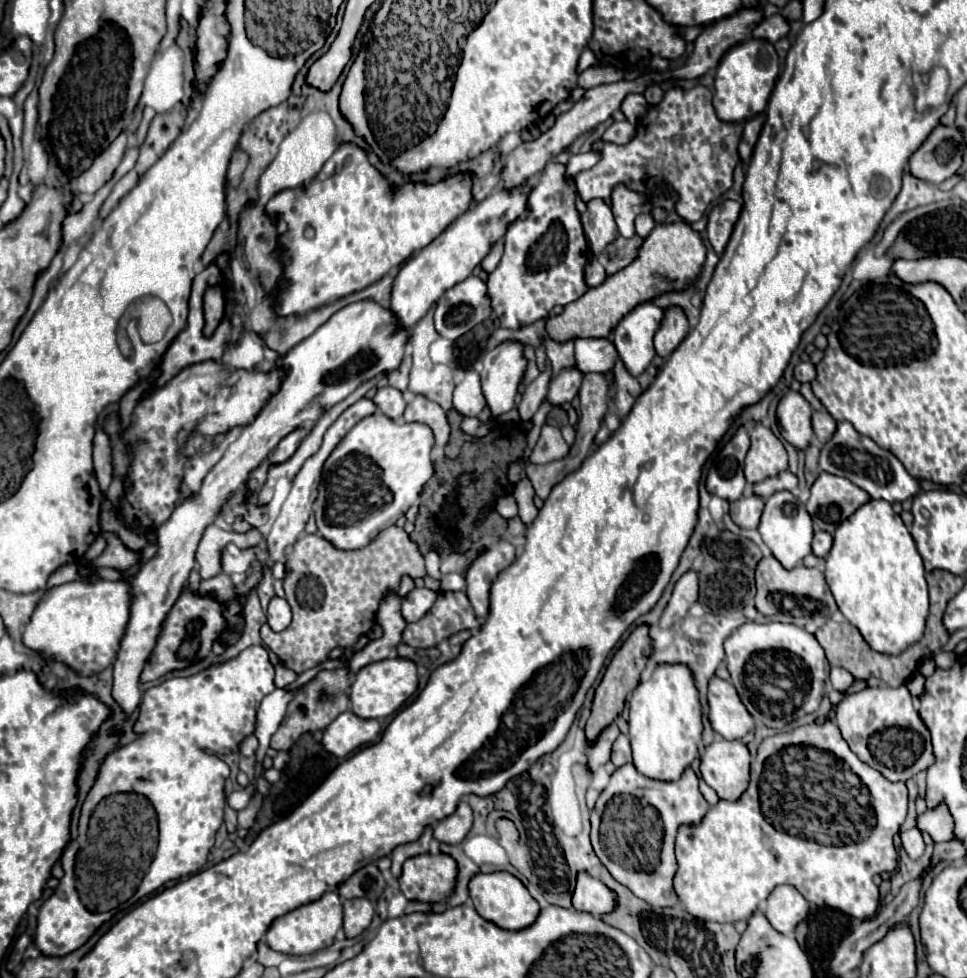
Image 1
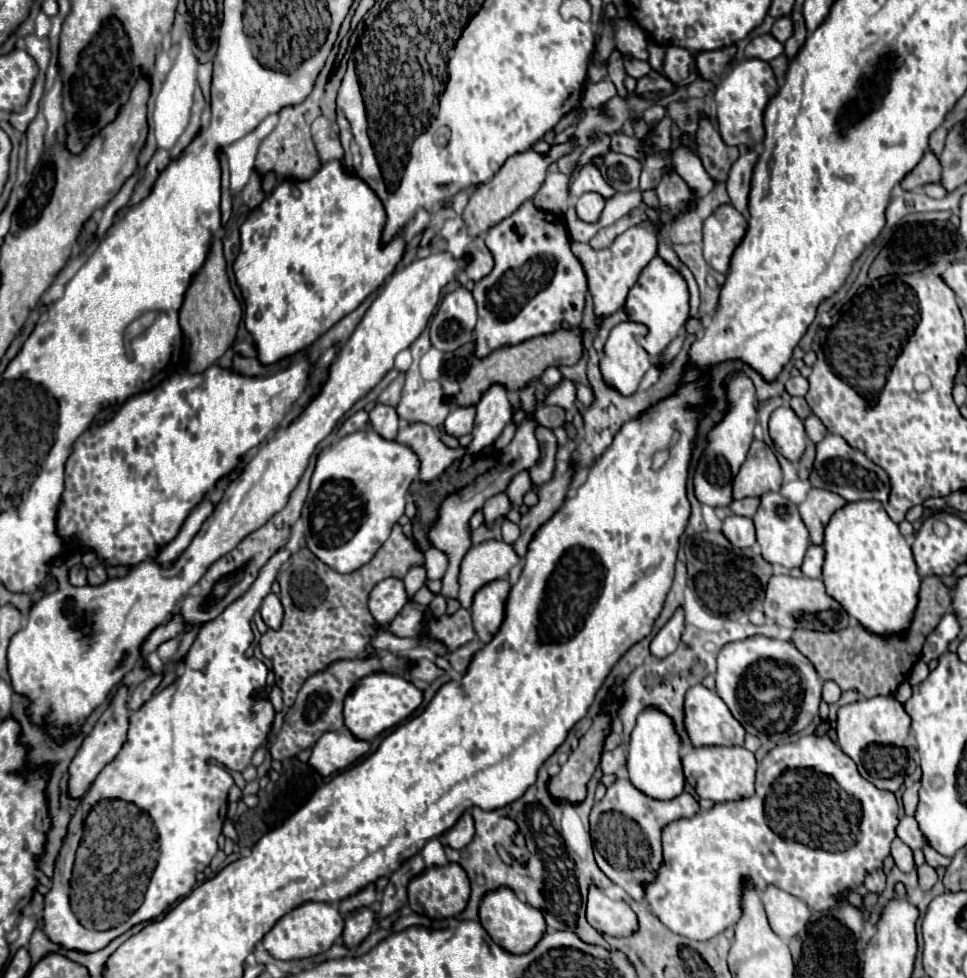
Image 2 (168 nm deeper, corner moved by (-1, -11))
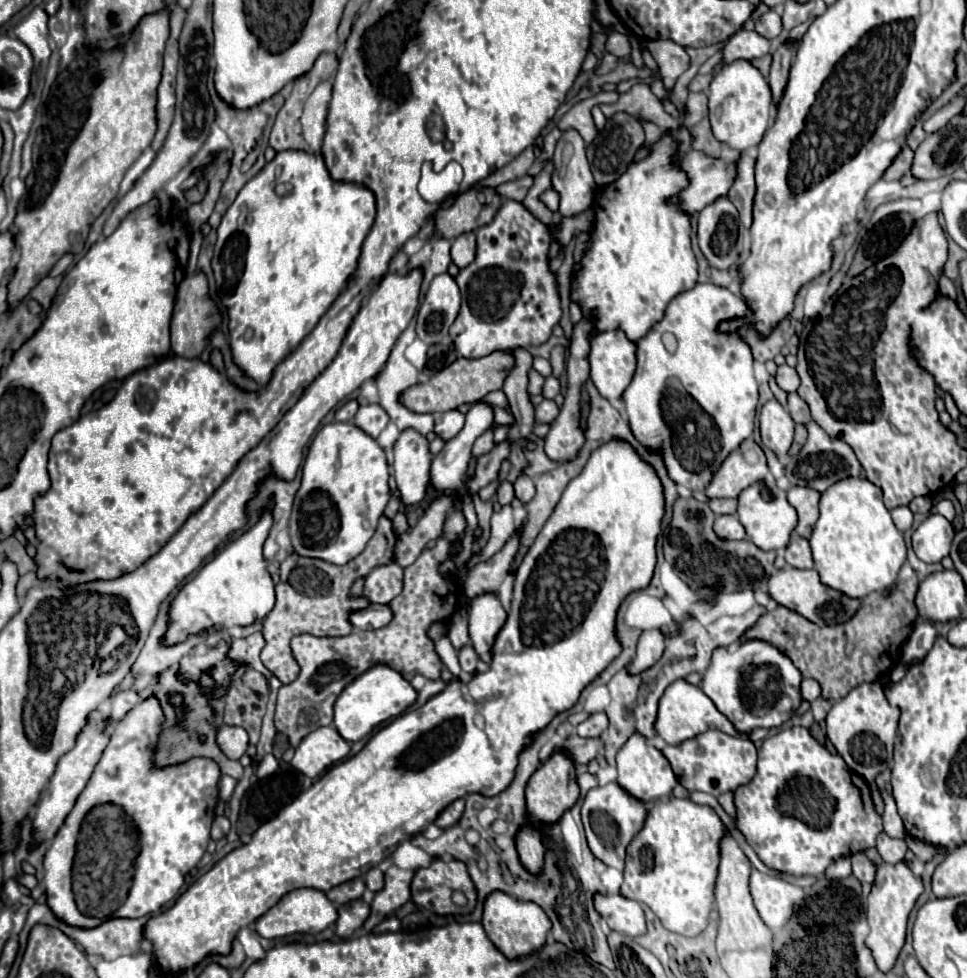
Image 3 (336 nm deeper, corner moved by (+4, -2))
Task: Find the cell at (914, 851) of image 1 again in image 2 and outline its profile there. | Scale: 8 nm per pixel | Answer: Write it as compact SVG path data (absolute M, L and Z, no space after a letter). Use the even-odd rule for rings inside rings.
M900 839L892 841L892 853L890 855L892 855L892 859L894 859L894 863L896 863L896 867L900 871L910 873L910 871L916 869L914 867L914 859L912 859L912 849L906 843L902 843Z

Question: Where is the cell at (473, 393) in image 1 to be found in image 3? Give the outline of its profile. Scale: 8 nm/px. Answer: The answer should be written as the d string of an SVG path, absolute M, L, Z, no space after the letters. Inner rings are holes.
M449 410L443 412L441 418L435 422L435 432L443 440L451 440L463 428L463 424L465 424L465 414L459 410Z

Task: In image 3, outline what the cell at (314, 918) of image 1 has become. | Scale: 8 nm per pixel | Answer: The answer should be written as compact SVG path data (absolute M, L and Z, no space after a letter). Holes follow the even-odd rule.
M299 888L289 894L285 894L269 912L265 912L257 922L255 922L255 932L263 938L283 938L289 934L317 934L325 930L327 926L337 922L337 908L333 902L325 896L325 892L315 890L315 888Z

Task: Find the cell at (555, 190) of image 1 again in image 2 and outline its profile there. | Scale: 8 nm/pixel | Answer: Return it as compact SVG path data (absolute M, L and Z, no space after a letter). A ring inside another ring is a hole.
M528 199L504 223L486 233L486 247L494 257L494 269L472 289L478 307L476 357L486 357L500 347L518 345L538 335L550 335L560 331L562 323L576 327L582 321L588 283L580 261L570 251L564 217L536 209Z

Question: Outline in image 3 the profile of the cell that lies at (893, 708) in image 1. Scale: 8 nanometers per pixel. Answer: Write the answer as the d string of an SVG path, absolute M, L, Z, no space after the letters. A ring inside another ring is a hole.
M879 682L861 684L853 688L845 698L841 698L827 714L827 736L843 756L847 766L863 776L869 784L875 782L877 774L889 768L893 762L895 738L897 738L897 724L899 724L899 708L889 706L883 686Z

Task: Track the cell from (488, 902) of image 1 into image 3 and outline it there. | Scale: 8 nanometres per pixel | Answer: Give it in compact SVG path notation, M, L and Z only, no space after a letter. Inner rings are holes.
M491 892L485 898L483 904L483 920L481 920L487 936L491 938L491 942L497 946L499 952L503 952L507 958L515 960L515 958L523 958L535 950L539 950L545 944L547 932L551 928L551 922L547 918L547 914L535 904L535 902L525 902L525 900L517 900L509 894L503 892Z

